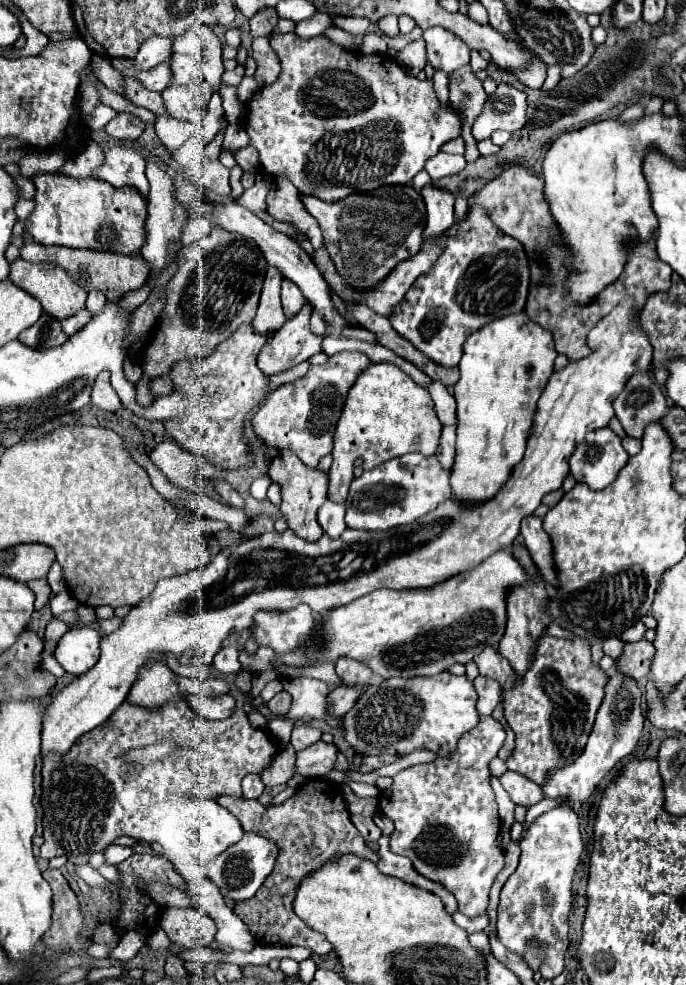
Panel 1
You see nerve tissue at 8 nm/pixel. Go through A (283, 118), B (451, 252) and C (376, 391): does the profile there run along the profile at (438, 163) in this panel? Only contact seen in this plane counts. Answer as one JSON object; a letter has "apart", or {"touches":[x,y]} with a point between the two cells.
{"A":{"touches":[430,157]},"B":"apart","C":"apart"}

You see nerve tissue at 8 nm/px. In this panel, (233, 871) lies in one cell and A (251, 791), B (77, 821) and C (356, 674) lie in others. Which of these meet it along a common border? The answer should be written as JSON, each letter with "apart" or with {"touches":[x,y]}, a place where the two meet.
{"A":"apart","B":{"touches":[204,869]},"C":"apart"}

